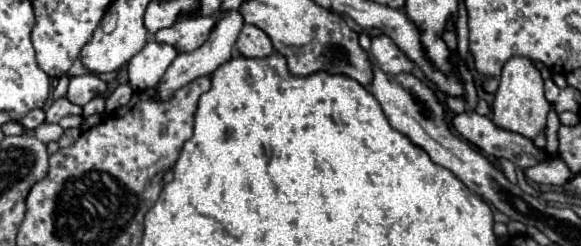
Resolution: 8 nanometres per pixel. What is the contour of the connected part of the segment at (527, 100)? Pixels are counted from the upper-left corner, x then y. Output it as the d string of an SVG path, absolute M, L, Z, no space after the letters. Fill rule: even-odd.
M510 57L502 69L500 87L496 91L496 99L492 105L492 121L498 127L520 133L528 139L534 139L546 127L546 115L550 111L550 103L544 97L544 81L536 65L528 57Z

